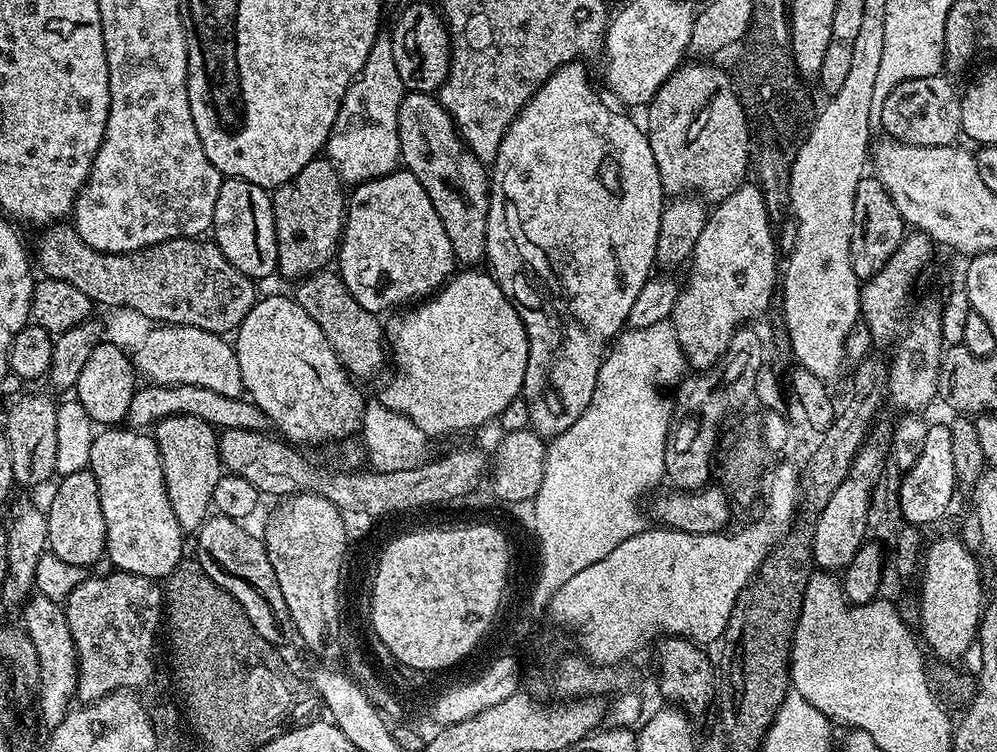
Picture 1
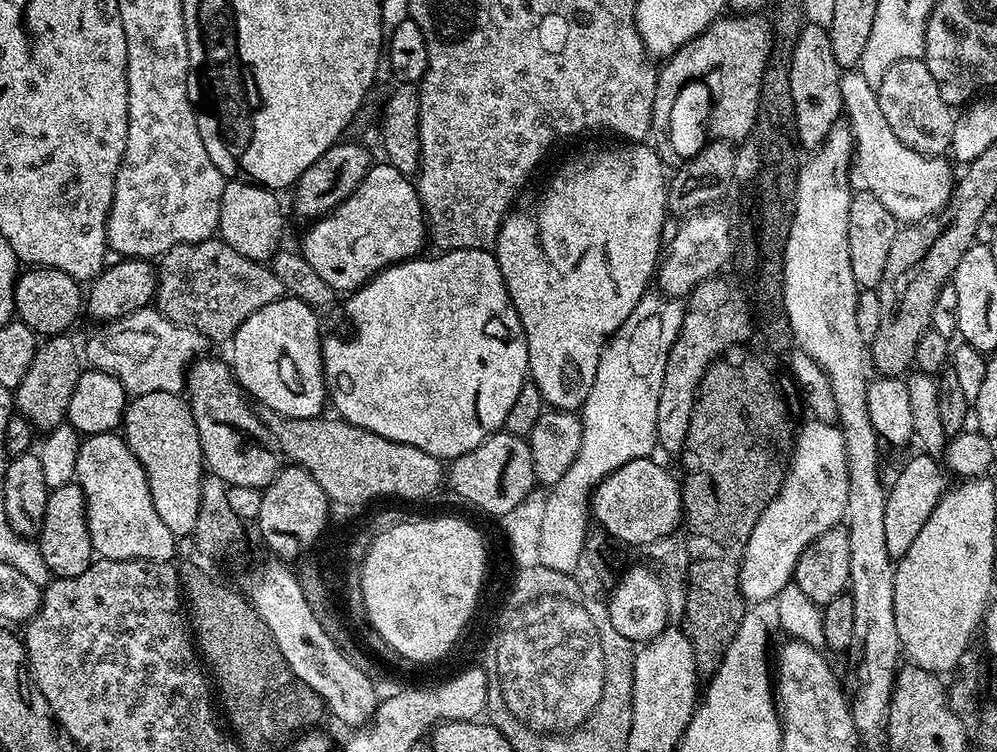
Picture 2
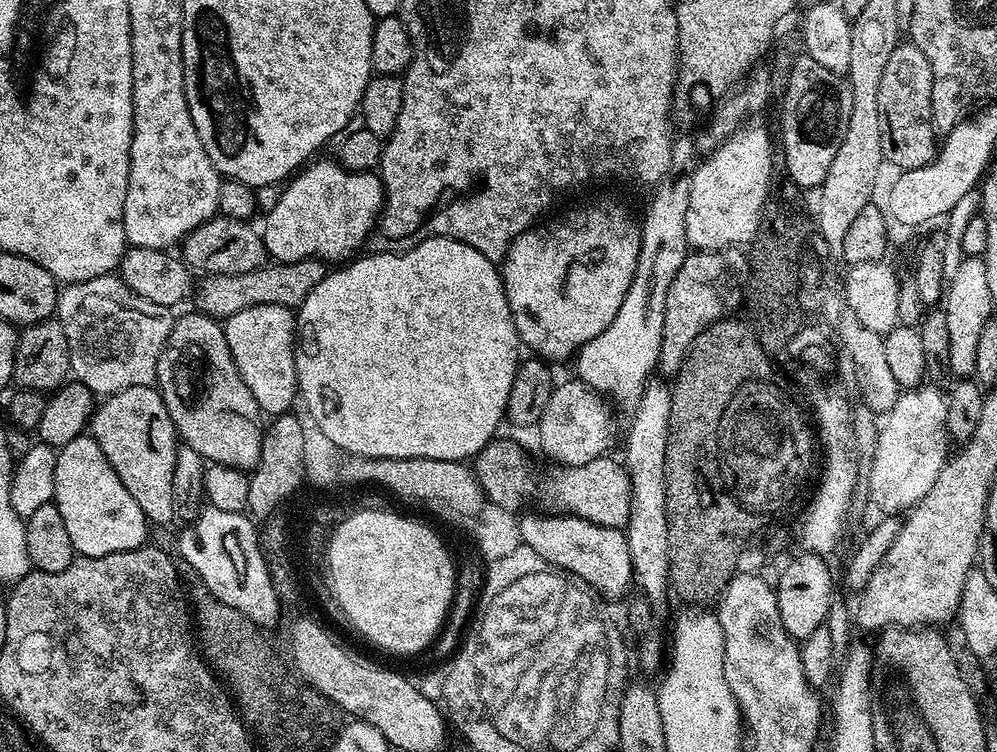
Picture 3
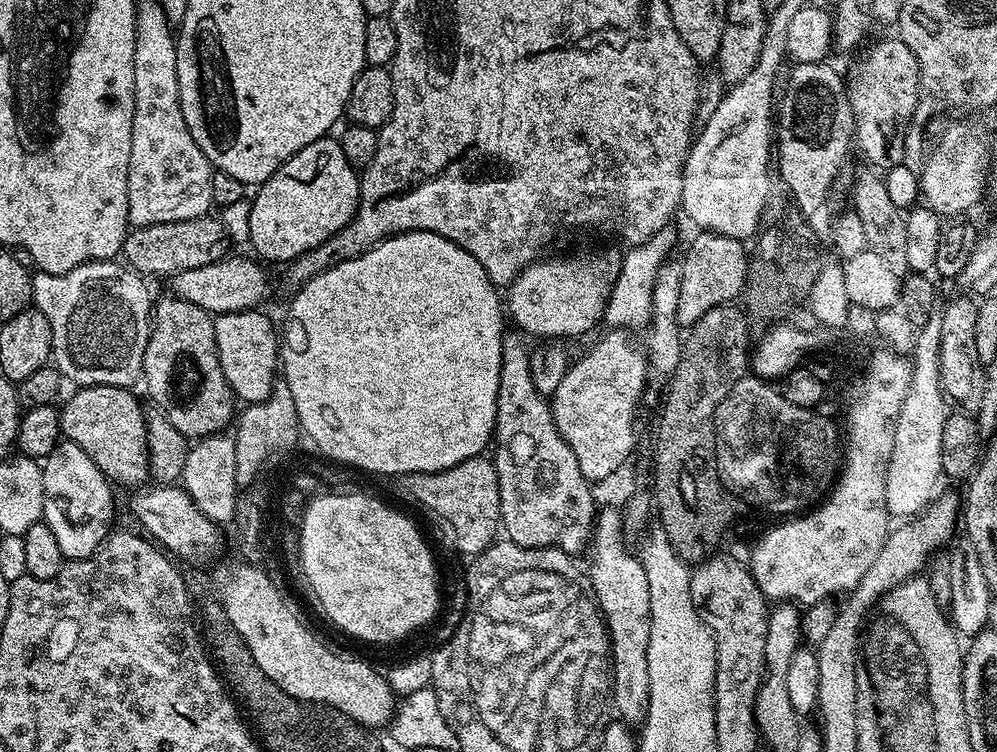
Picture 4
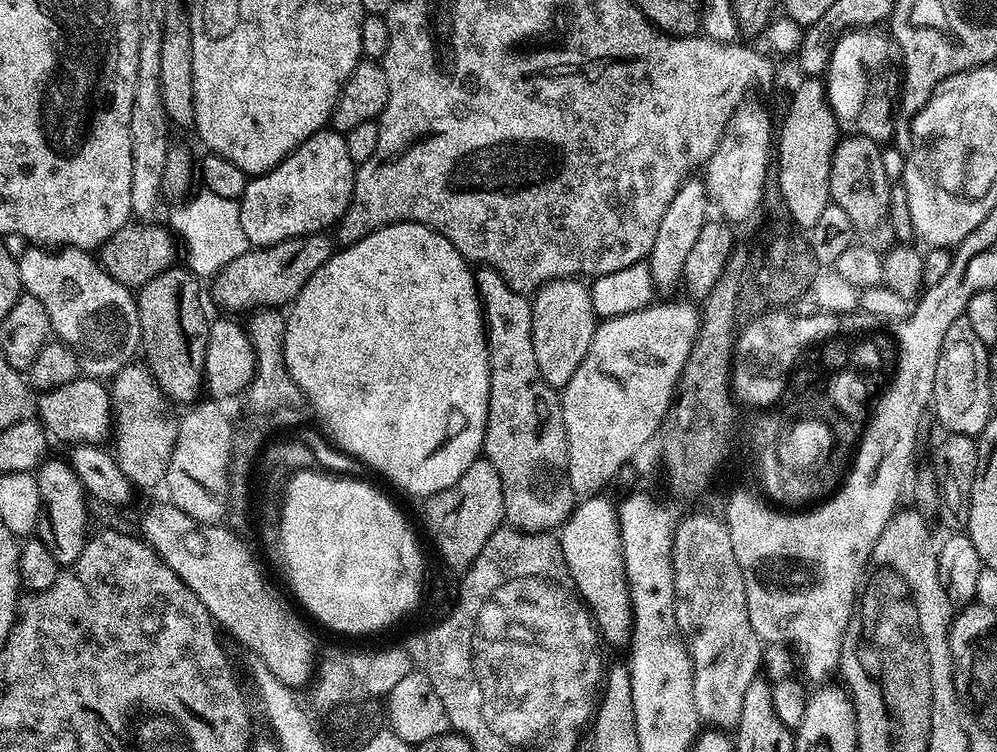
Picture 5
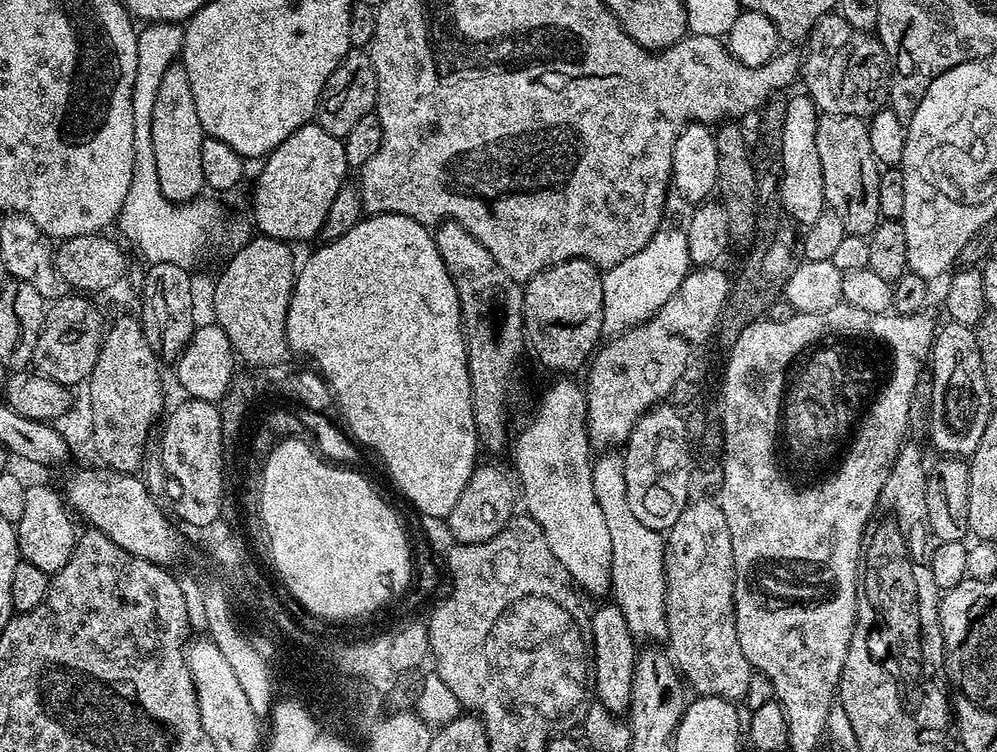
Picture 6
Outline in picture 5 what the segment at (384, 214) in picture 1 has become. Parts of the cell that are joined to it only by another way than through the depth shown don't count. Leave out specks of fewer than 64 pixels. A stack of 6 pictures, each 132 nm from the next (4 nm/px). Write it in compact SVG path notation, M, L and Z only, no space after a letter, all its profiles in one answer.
M325 130L306 138L278 166L251 177L239 198L242 230L249 245L268 248L295 236L331 229L352 200L357 167L346 150L344 133Z

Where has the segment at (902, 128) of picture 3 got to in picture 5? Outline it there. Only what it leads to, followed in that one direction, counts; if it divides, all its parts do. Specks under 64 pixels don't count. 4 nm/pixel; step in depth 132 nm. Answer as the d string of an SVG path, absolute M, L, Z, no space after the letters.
M875 27L853 28L844 33L834 46L826 73L828 101L836 115L836 124L841 133L850 136L865 136L877 142L888 142L894 136L894 109L902 83L900 49L887 35Z

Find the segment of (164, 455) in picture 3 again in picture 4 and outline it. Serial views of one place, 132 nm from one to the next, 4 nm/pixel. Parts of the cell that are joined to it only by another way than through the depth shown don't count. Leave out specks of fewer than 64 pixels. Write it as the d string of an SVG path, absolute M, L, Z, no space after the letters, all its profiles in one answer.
M95 384L89 388L80 386L76 393L59 409L60 431L63 439L74 442L90 454L94 466L102 470L109 481L140 486L149 479L148 421L146 411L135 396L135 391Z

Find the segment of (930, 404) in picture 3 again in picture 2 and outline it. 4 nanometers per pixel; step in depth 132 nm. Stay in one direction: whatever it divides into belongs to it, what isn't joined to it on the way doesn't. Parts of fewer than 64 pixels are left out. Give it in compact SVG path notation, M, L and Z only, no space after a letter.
M811 418L800 428L800 433L796 436L796 445L792 448L792 461L787 462L786 471L783 473L783 477L780 482L780 486L773 496L772 500L762 510L757 524L754 526L753 532L750 534L750 538L746 542L744 547L744 557L740 559L740 593L744 596L745 601L749 605L758 606L762 600L773 601L780 595L781 590L786 585L793 583L796 575L796 563L798 558L813 540L817 540L823 532L828 532L829 529L837 527L845 519L844 511L846 510L846 498L848 497L848 455L846 454L846 446L844 445L844 434L840 431L839 427L835 423L829 422L824 418Z

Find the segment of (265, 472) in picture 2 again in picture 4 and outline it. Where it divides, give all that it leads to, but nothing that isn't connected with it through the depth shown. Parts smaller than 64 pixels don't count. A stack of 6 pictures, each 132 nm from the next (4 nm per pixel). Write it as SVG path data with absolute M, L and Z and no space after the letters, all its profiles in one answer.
M167 294L155 301L154 311L152 314L152 333L148 336L146 342L146 354L144 355L144 371L142 373L143 387L148 387L148 396L157 404L156 408L171 422L175 430L180 431L184 437L187 438L199 438L202 436L215 436L223 433L224 428L233 423L234 412L232 416L232 404L234 405L234 397L230 386L226 382L226 374L222 374L222 362L218 358L218 346L216 345L216 339L214 338L214 326L212 325L213 317L206 311L202 310L198 306L194 306L194 302L186 302L181 296L175 294Z

